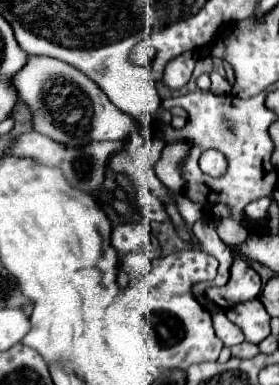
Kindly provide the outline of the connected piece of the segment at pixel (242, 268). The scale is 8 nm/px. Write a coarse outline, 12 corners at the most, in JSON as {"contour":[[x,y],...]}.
{"contour":[[235,256],[229,282],[209,288],[217,306],[257,298],[259,274]]}

